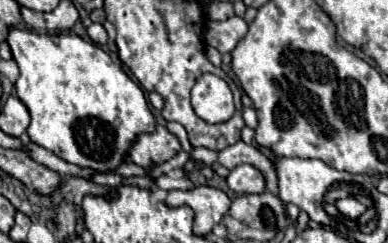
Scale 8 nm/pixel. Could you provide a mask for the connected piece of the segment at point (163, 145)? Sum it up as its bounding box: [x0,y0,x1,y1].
[125,124,181,170]

